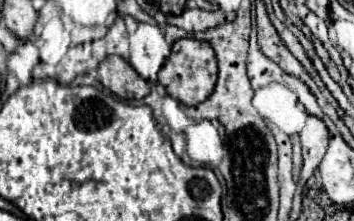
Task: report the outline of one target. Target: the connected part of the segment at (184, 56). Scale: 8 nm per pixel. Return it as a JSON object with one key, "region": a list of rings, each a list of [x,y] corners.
{"region":[[[180,39],[172,45],[172,55],[158,71],[158,83],[166,89],[166,93],[178,99],[184,105],[198,105],[210,97],[216,85],[216,55],[214,49],[206,41],[198,39]]]}

